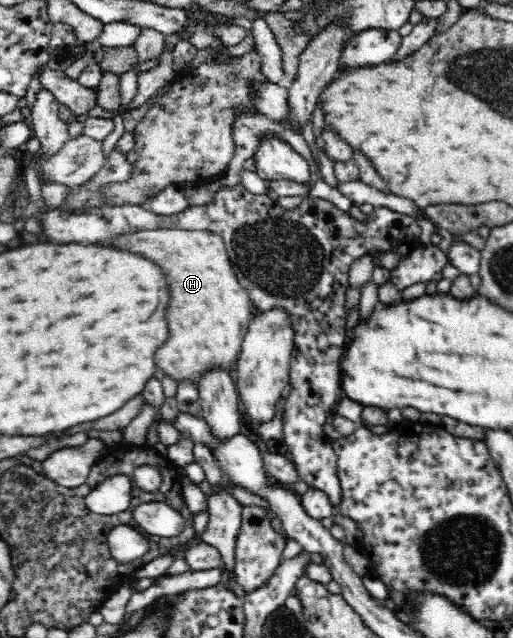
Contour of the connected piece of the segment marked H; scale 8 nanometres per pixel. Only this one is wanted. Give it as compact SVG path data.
M158 229L122 235L114 244L154 260L168 278L172 296L166 312L170 340L154 354L157 368L177 385L189 382L195 388L204 373L214 369L231 372L256 310L235 275L223 238L210 231Z

